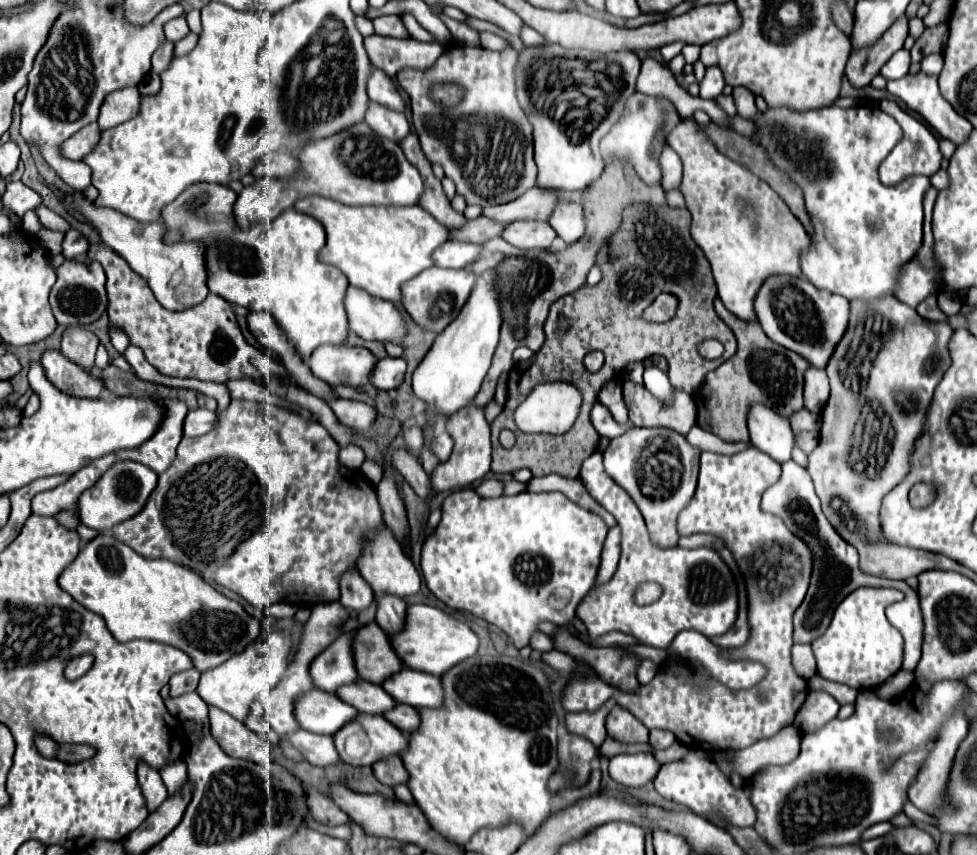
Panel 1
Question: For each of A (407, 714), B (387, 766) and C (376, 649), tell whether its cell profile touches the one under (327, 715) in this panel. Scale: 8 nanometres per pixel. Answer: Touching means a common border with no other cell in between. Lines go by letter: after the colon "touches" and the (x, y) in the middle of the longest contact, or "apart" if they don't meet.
A: apart
B: apart
C: apart

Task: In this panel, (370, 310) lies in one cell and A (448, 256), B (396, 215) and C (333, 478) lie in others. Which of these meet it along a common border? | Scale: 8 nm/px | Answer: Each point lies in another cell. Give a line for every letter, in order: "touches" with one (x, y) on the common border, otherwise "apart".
A: apart
B: touches (371, 294)
C: apart

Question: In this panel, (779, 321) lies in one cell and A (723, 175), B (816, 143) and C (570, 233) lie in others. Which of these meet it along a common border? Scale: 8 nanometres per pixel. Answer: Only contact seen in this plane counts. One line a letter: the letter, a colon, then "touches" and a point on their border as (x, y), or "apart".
A: touches (761, 285)
B: touches (823, 288)
C: apart

